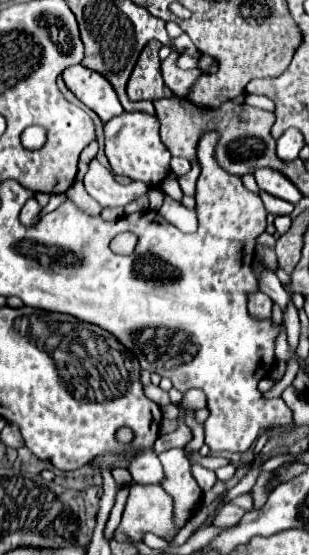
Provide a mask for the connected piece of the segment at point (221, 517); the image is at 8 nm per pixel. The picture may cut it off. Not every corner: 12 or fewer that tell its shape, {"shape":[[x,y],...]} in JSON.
{"shape":[[226,504],[214,518],[214,526],[232,526],[244,516],[244,510]]}

